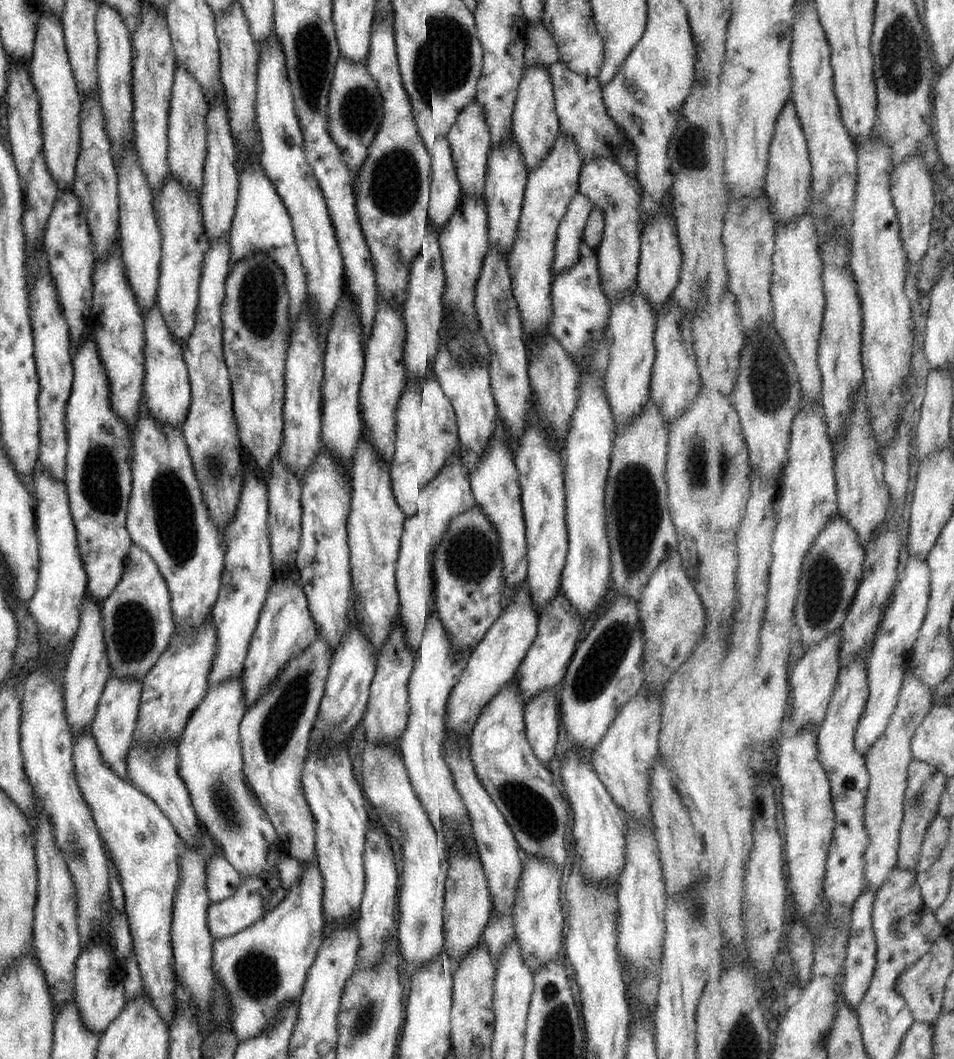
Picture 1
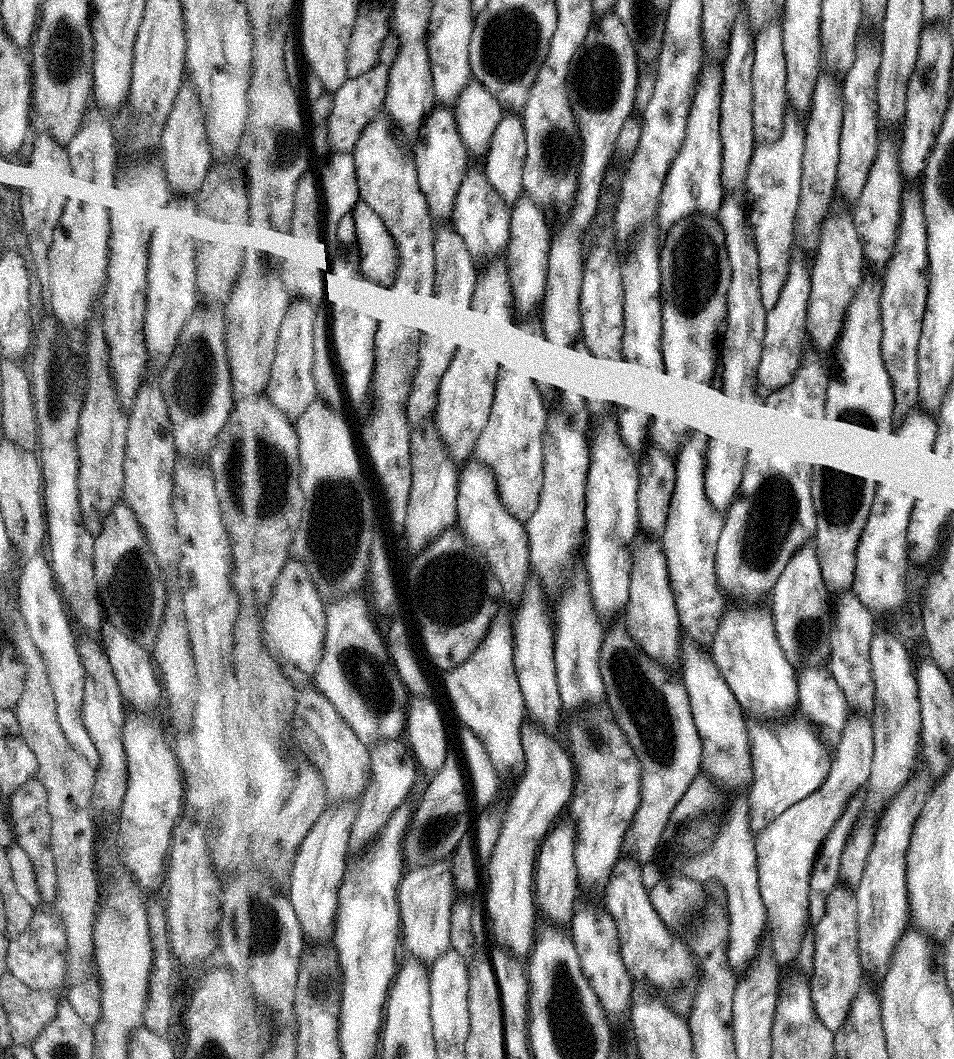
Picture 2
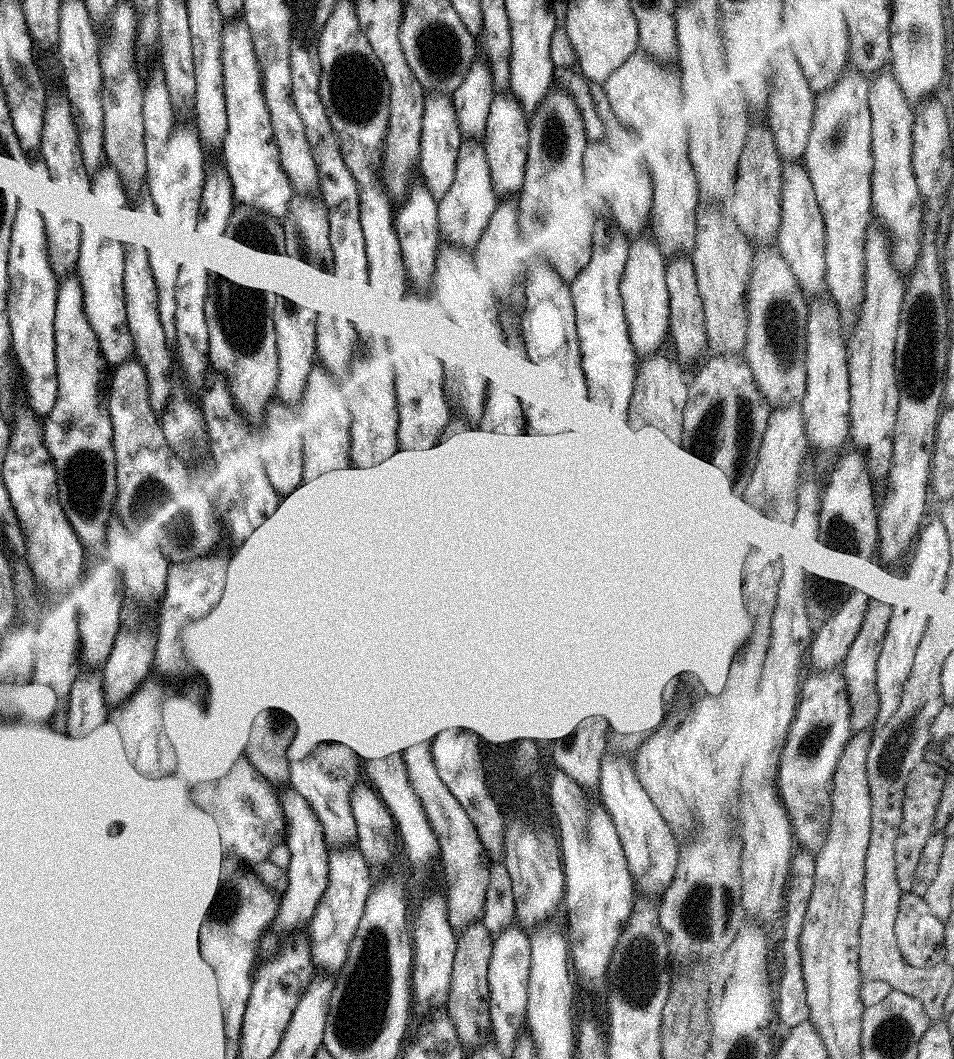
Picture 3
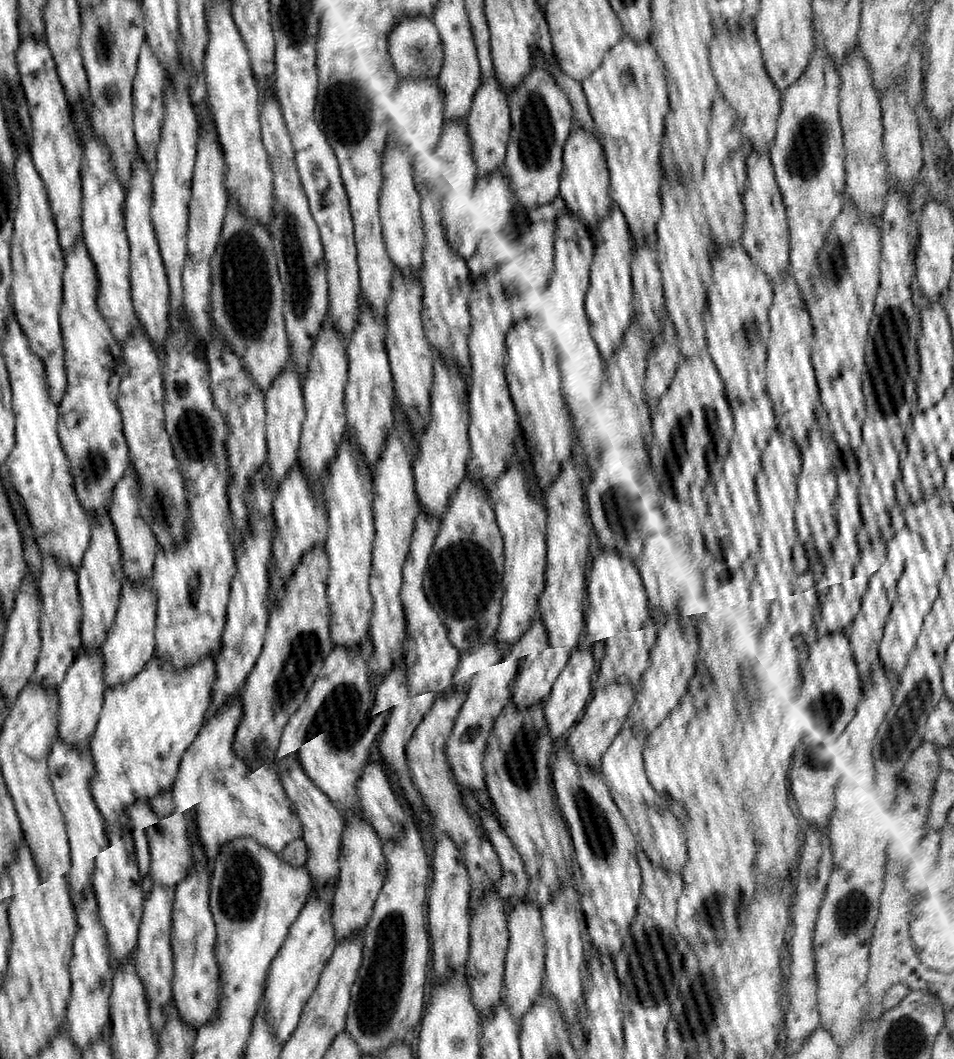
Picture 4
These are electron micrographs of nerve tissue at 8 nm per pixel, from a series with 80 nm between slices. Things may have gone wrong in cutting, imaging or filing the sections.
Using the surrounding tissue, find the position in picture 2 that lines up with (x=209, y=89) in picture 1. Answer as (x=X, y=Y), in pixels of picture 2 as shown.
(x=743, y=67)

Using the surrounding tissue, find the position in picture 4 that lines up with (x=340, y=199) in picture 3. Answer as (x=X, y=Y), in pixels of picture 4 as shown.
(x=334, y=223)

